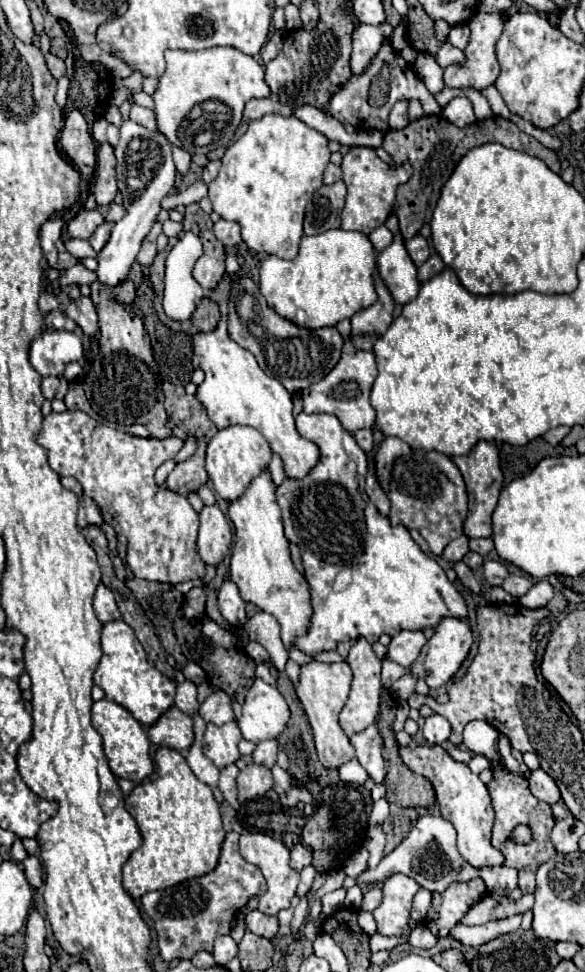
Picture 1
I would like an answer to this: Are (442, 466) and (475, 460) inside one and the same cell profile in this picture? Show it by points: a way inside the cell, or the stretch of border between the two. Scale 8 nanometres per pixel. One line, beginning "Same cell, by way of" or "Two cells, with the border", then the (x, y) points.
Two cells, with the border (452, 458), (452, 461), (458, 466), (464, 478), (469, 497), (463, 534)

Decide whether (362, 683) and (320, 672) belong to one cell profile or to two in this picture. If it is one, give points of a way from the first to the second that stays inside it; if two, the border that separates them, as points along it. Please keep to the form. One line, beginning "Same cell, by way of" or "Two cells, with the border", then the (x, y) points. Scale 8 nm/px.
Two cells, with the border (345, 659), (351, 667), (353, 679), (348, 700), (339, 714), (339, 722), (344, 733), (350, 738)

